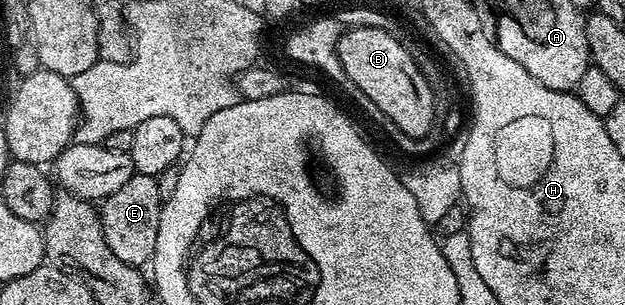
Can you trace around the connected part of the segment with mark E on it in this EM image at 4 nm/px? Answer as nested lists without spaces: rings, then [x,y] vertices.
[[[133,174],[127,185],[111,193],[111,197],[100,200],[99,214],[103,225],[103,237],[111,253],[127,265],[144,268],[155,253],[155,237],[159,237],[159,217],[163,200],[156,178],[151,175]]]

